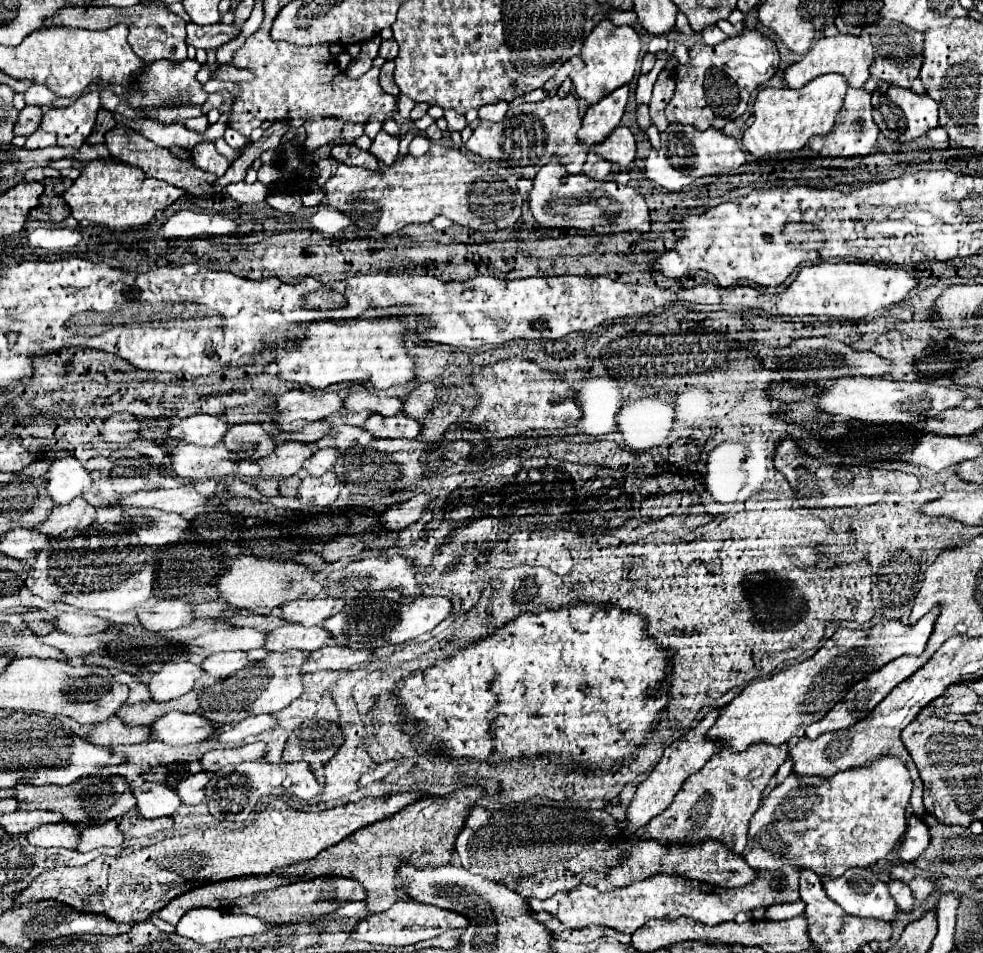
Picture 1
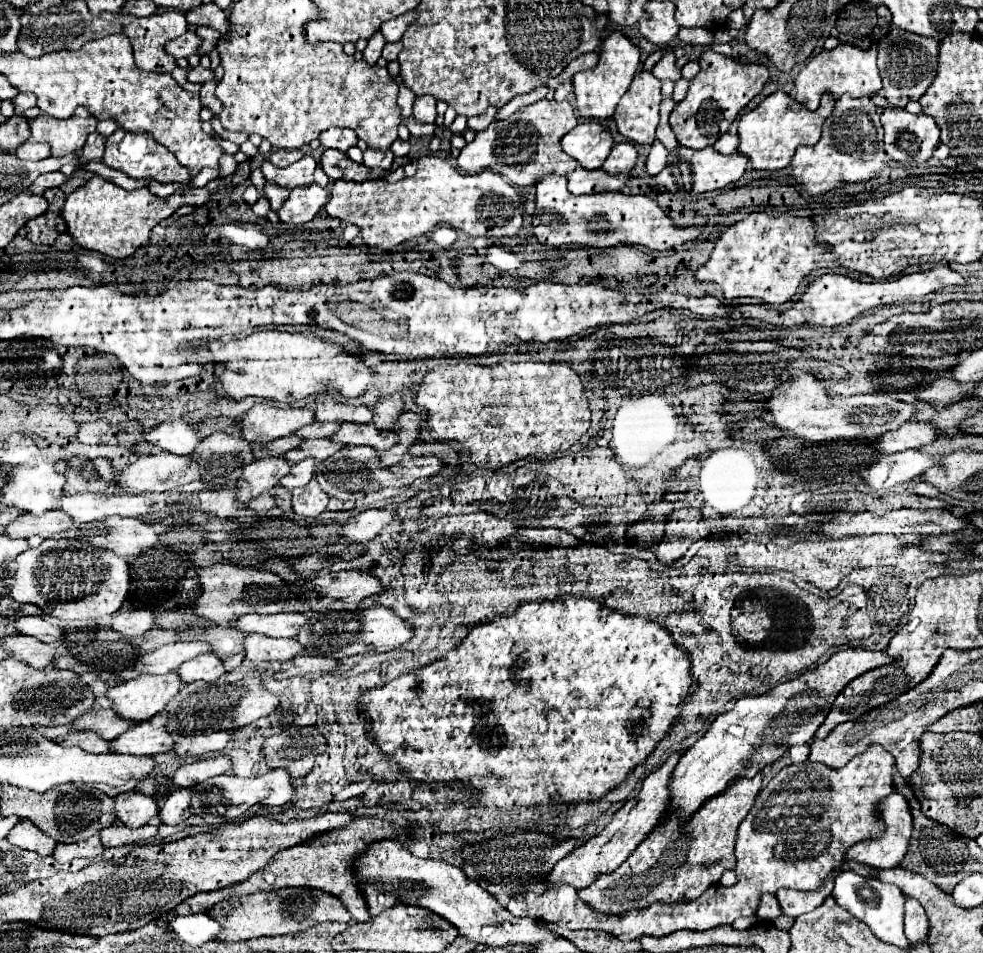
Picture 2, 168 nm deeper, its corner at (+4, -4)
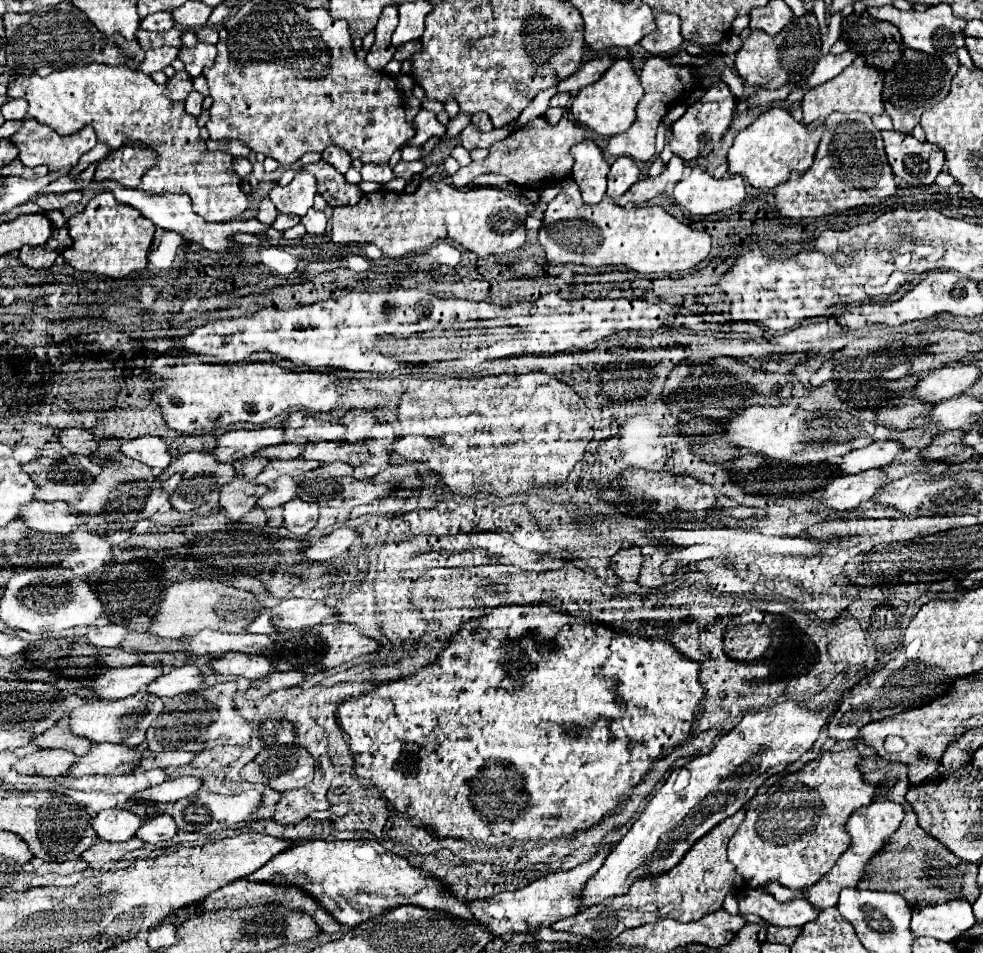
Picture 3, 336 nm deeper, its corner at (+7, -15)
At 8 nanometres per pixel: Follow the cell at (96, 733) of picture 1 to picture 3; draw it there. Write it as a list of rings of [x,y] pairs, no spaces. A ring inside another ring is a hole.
[[[36,750],[20,758],[12,768],[24,776],[60,776],[76,760],[74,754],[62,750]]]

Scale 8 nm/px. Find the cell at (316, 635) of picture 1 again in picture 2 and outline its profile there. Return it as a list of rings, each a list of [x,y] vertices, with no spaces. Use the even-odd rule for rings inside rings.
[[[251,633],[245,637],[245,655],[253,663],[289,661],[303,651],[305,647],[293,637],[275,639],[275,637],[265,637],[259,633]]]

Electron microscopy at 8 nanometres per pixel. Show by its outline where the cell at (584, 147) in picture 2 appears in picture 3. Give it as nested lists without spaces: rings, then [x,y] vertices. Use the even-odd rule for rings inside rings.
[[[584,140],[570,152],[574,156],[572,176],[580,186],[584,202],[598,204],[606,194],[606,176],[610,168],[602,156],[602,150],[592,140]]]

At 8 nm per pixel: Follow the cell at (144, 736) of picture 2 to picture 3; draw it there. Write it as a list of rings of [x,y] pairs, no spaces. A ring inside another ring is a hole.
[[[94,744],[86,756],[76,758],[66,774],[72,778],[88,774],[128,774],[138,764],[134,756],[134,748],[118,748],[116,744]]]

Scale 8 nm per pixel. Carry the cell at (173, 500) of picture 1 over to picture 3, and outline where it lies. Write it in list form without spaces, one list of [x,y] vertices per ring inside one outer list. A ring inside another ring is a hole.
[[[34,500],[20,508],[20,518],[28,528],[36,532],[58,532],[68,534],[78,528],[78,516],[68,514],[66,502],[42,502]]]

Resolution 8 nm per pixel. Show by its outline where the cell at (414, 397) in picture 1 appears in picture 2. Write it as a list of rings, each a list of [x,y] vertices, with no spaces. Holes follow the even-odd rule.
[[[401,393],[385,395],[379,399],[379,403],[373,405],[373,413],[375,413],[373,423],[379,429],[391,429],[403,411],[405,411],[405,407],[403,407],[403,395]]]

